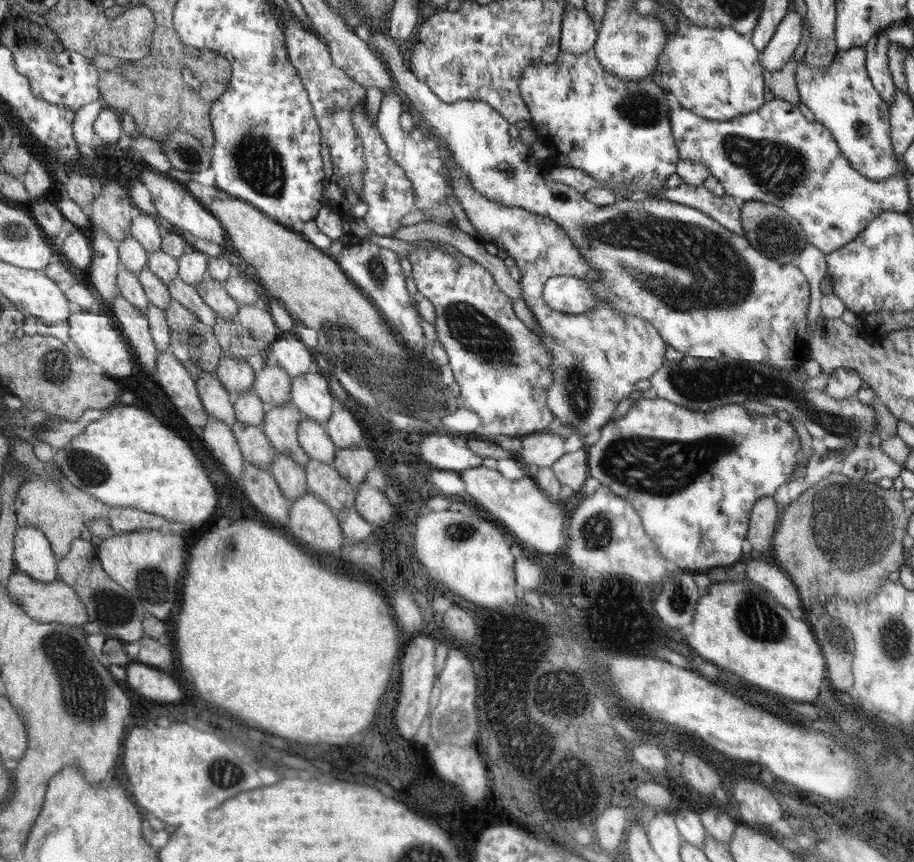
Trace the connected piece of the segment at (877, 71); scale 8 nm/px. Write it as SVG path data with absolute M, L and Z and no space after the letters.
M883 36L872 37L865 46L865 67L874 89L878 91L882 101L890 106L894 103L896 89L891 78L891 69L887 50L891 43Z

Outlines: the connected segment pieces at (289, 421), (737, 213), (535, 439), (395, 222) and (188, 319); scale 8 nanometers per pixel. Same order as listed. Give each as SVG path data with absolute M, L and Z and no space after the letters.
M289 400L287 404L265 411L261 424L262 432L277 452L289 456L302 467L310 461L310 456L299 445L298 439L299 425L304 418L305 415Z
M681 183L676 188L657 190L650 194L652 197L670 199L674 202L684 203L684 206L694 207L695 210L702 211L703 214L710 215L720 225L727 227L734 234L744 235L745 230L742 224L743 202L736 197L716 196L703 184L692 186Z
M547 431L524 435L521 438L520 458L526 464L551 467L565 453L565 440L566 437L550 434Z
M366 104L356 107L352 113L352 122L356 126L357 134L363 142L363 151L367 170L363 174L363 192L361 200L368 203L368 211L364 216L364 223L377 235L390 235L401 227L400 220L416 207L416 192L406 171L391 157L390 148L386 140L379 133L377 127L370 123L366 111Z
M171 299L170 306L165 311L166 320L170 327L169 351L176 356L187 371L196 379L203 372L215 372L222 362L223 349L219 345L213 327L199 321L186 306Z

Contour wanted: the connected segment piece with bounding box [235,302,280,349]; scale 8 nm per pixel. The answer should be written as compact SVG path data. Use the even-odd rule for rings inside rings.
M262 302L257 305L240 304L235 321L247 327L264 349L274 342L280 333L278 325Z

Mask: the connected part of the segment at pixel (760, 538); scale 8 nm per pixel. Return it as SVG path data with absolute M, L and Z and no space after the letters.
M764 497L756 502L751 513L751 530L748 533L749 549L752 552L766 552L773 544L778 505L774 497Z

